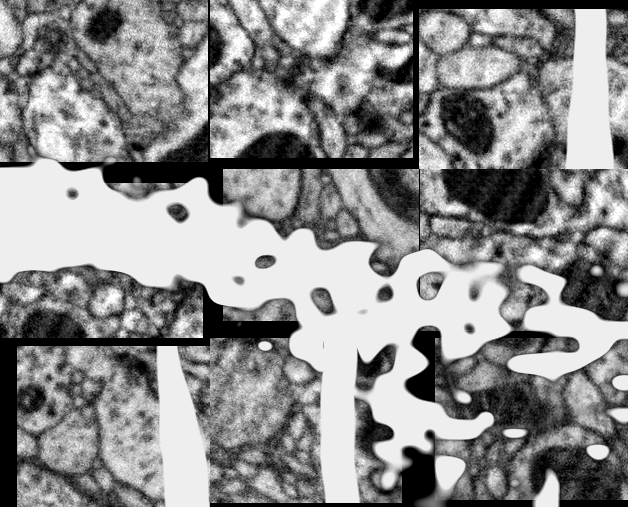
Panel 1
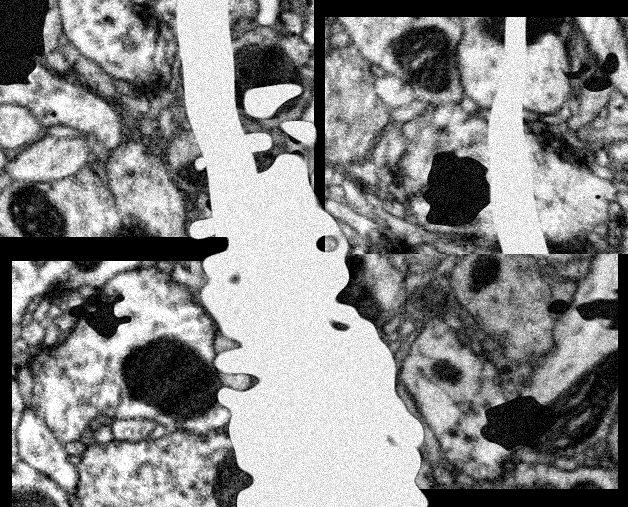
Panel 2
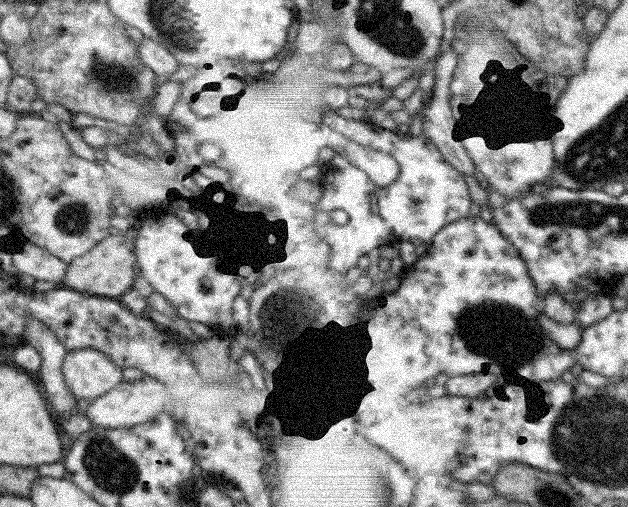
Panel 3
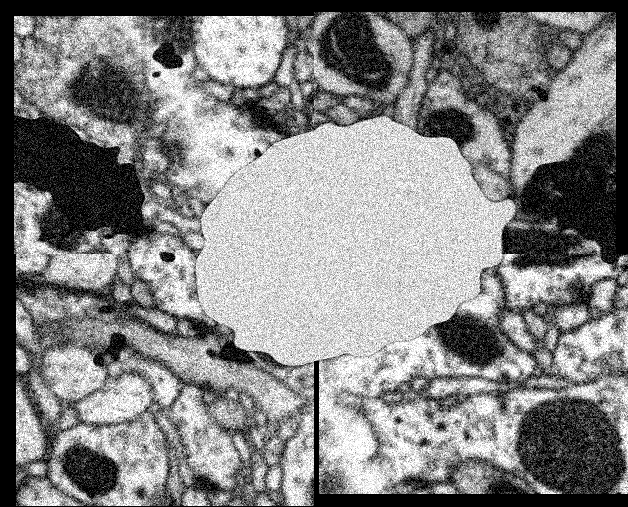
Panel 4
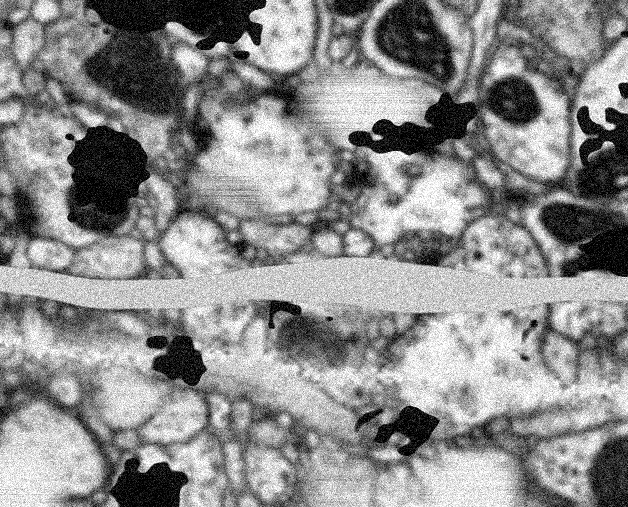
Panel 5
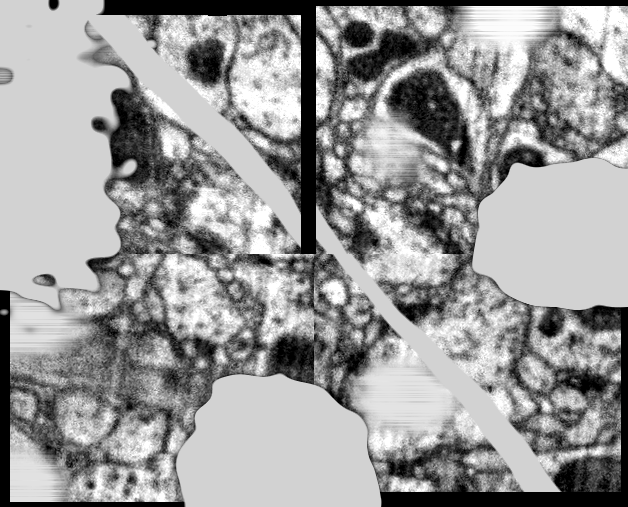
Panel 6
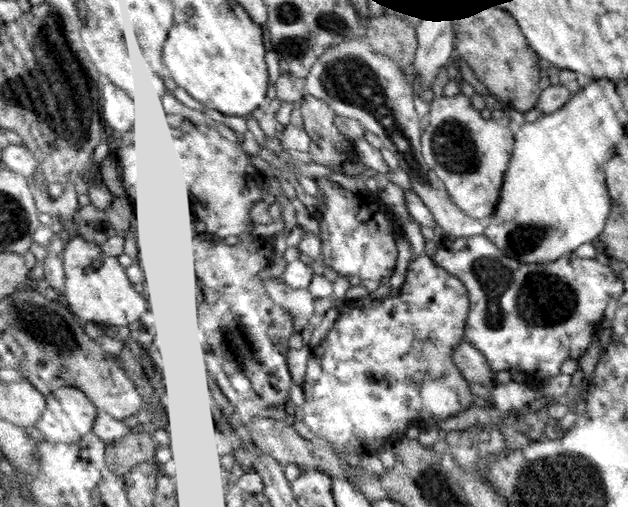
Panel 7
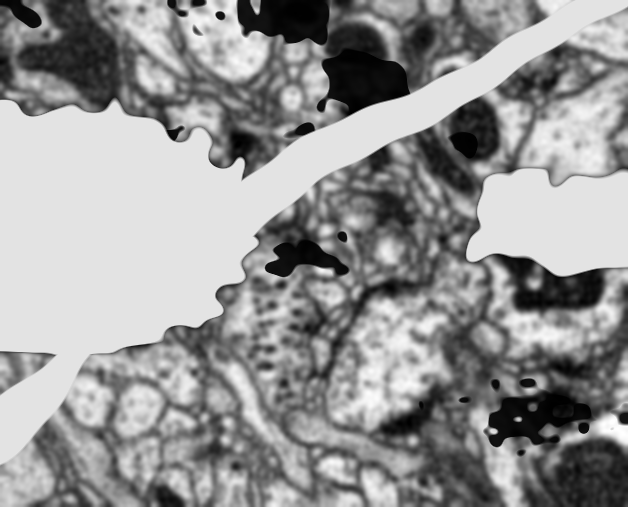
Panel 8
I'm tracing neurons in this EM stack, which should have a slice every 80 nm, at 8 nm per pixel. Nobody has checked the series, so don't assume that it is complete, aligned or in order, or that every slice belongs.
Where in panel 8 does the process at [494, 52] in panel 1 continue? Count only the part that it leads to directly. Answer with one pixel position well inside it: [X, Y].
[139, 408]

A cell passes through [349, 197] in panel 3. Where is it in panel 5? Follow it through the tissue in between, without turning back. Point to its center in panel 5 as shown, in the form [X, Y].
[441, 200]

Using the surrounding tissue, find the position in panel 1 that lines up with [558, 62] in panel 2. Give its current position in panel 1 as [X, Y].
[295, 173]

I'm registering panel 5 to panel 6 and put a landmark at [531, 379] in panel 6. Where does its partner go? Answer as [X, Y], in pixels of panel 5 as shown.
[549, 358]

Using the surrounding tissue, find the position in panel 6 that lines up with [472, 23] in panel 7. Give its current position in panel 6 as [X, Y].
[548, 48]

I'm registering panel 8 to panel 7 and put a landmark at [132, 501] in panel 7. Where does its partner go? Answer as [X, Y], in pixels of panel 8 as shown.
[195, 487]

